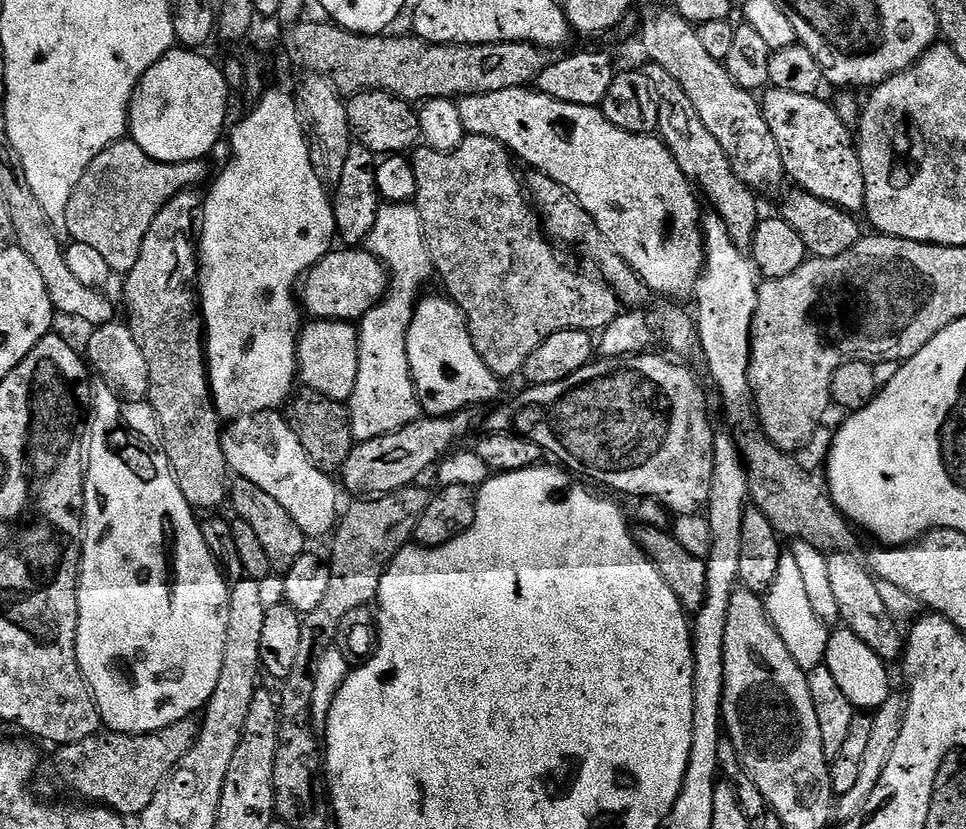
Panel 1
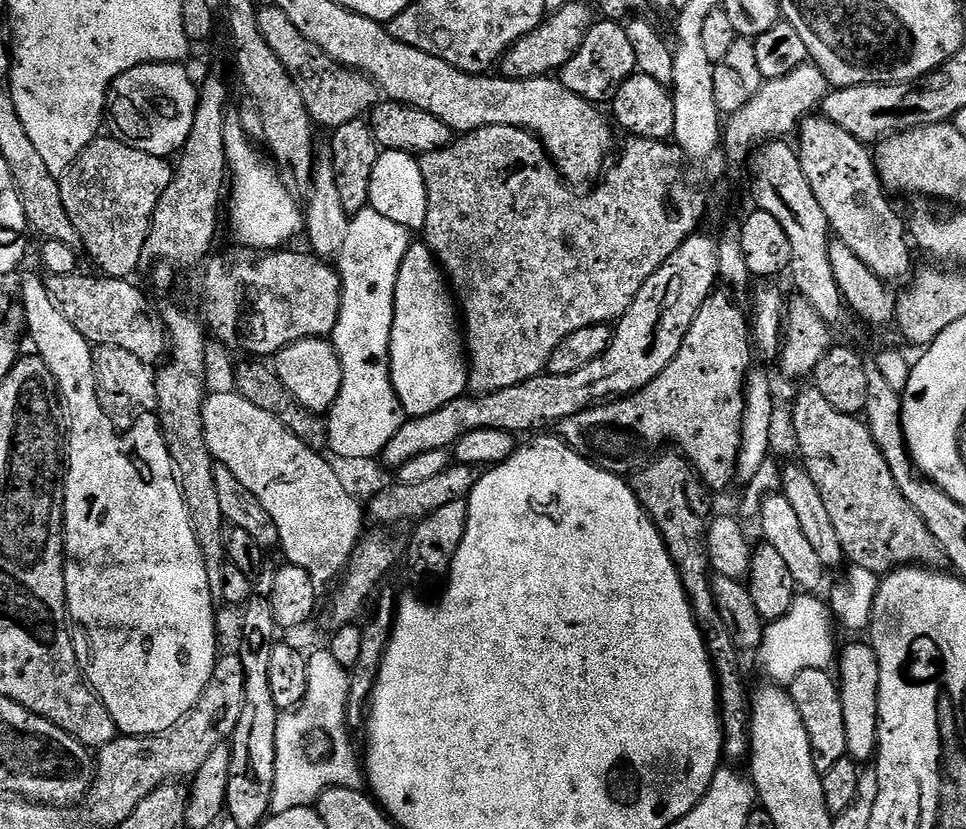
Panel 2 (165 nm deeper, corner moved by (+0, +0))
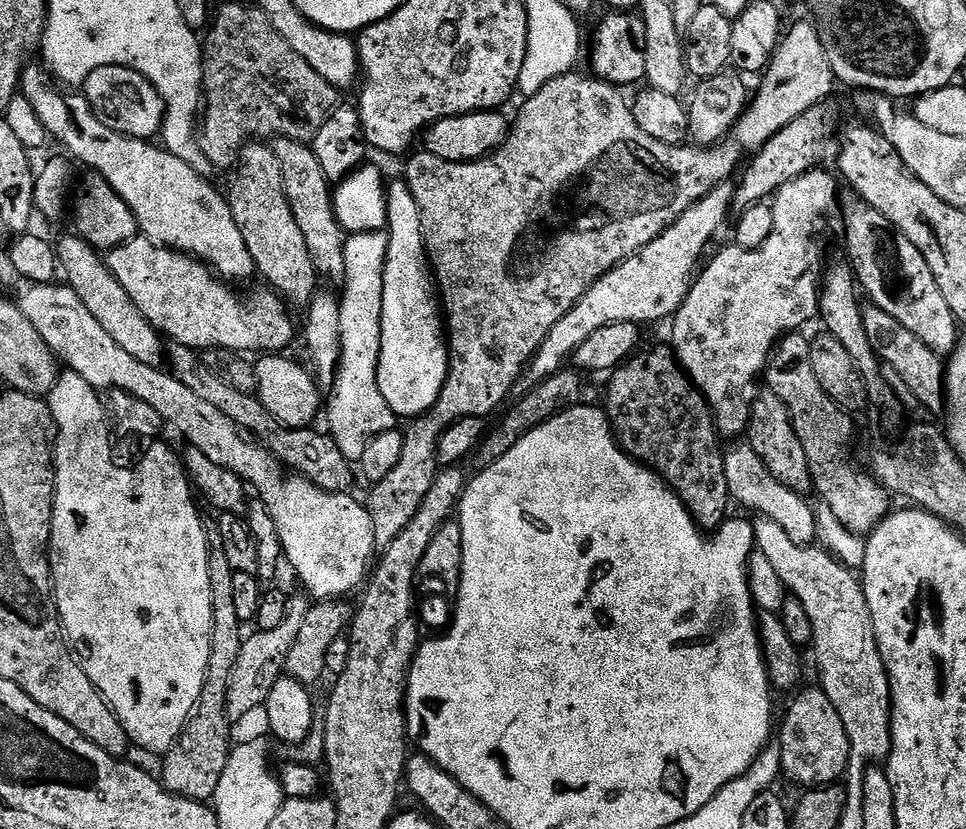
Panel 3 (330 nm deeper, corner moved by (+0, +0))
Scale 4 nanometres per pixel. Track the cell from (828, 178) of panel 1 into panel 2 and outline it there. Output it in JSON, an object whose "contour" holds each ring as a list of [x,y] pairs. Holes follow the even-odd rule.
{"contour":[[[823,114],[805,116],[798,125],[799,136],[798,155],[802,174],[806,174],[806,182],[810,182],[810,190],[814,190],[814,198],[818,198],[818,206],[822,206],[822,214],[826,214],[835,239],[850,246],[850,250],[854,250],[854,254],[858,254],[858,258],[862,258],[862,262],[866,262],[866,266],[870,266],[870,270],[874,270],[880,280],[893,282],[892,280],[898,279],[907,270],[913,249],[910,247],[910,236],[906,231],[905,221],[892,209],[892,204],[888,201],[889,193],[876,172],[874,156],[869,145],[863,144],[852,134],[846,134],[846,130],[830,122]]]}

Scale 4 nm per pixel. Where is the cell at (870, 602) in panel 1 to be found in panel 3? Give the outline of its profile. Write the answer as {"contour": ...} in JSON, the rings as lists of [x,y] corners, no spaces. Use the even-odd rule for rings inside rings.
{"contour":[[[764,390],[757,395],[748,418],[746,443],[754,450],[754,454],[758,454],[758,458],[762,458],[762,462],[766,462],[766,470],[770,470],[770,474],[774,474],[774,478],[778,478],[782,486],[801,494],[813,491],[806,450],[802,450],[802,442],[798,442],[798,434],[794,434],[790,414],[778,394]]]}

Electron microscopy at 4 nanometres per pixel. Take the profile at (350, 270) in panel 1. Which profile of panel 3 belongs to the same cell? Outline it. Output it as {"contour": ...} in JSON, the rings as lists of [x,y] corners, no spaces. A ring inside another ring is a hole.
{"contour":[[[137,234],[122,246],[111,249],[107,253],[106,263],[114,278],[122,282],[122,290],[130,294],[130,302],[134,302],[134,306],[142,310],[144,317],[155,326],[161,337],[169,341],[197,350],[225,348],[241,354],[280,354],[295,336],[297,339],[298,324],[296,328],[291,314],[288,313],[289,305],[279,292],[263,290],[264,292],[256,292],[243,300],[238,293],[231,292],[228,289],[231,287],[207,264],[194,256],[177,252],[174,248],[163,248],[143,234]]]}

